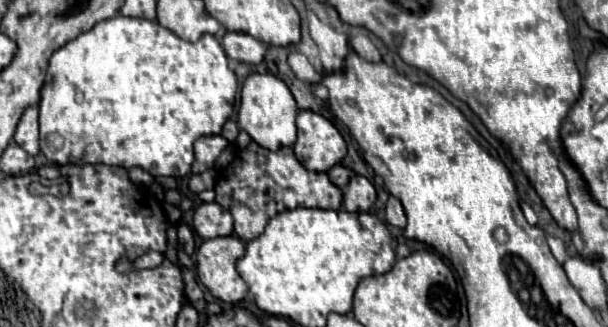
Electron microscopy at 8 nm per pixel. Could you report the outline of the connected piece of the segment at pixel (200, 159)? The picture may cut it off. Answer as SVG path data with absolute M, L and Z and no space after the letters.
M209 135L201 137L195 141L195 163L193 163L193 173L203 173L211 169L221 155L221 151L229 145L227 139L221 135Z

